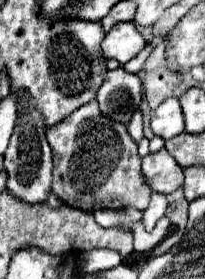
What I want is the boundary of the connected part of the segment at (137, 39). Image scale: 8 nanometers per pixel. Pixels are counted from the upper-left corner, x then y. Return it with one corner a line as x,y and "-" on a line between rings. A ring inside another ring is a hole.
118,23
112,31
106,33
102,41
102,55
124,65
126,61
134,59
144,47
146,41
134,23

